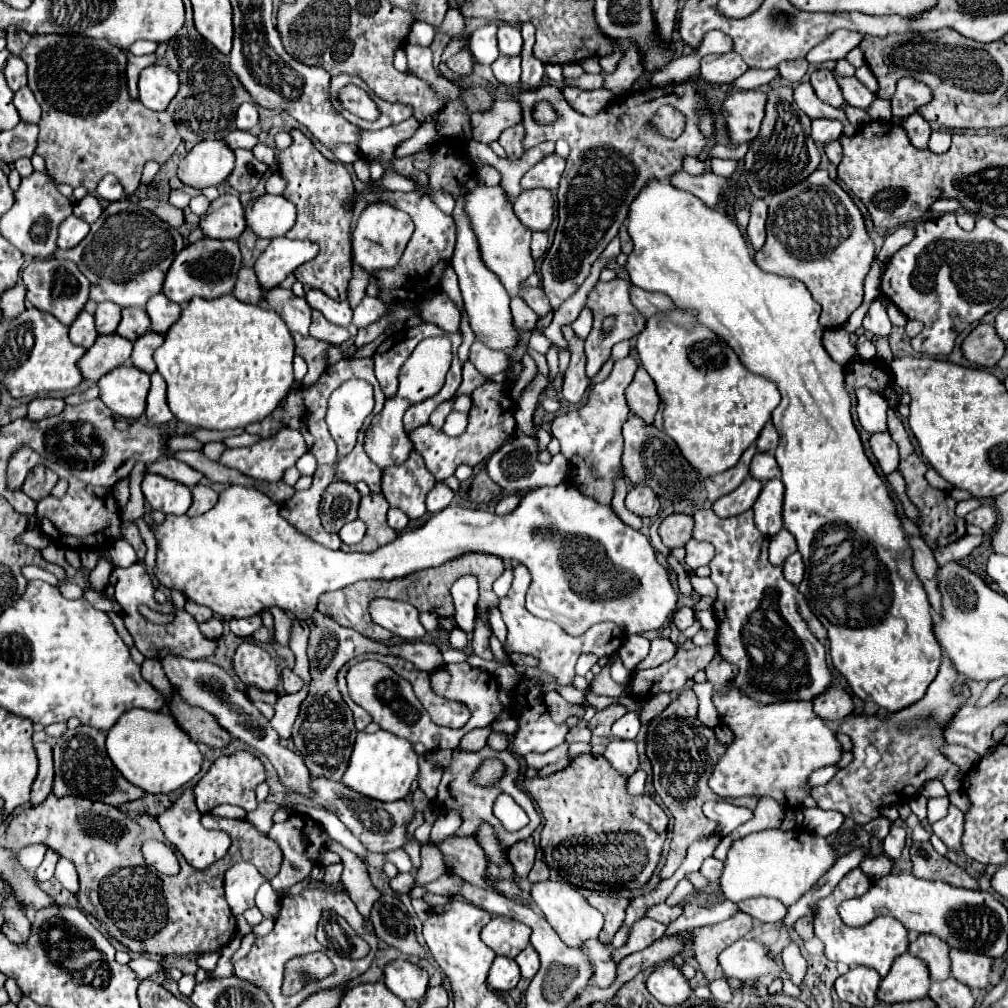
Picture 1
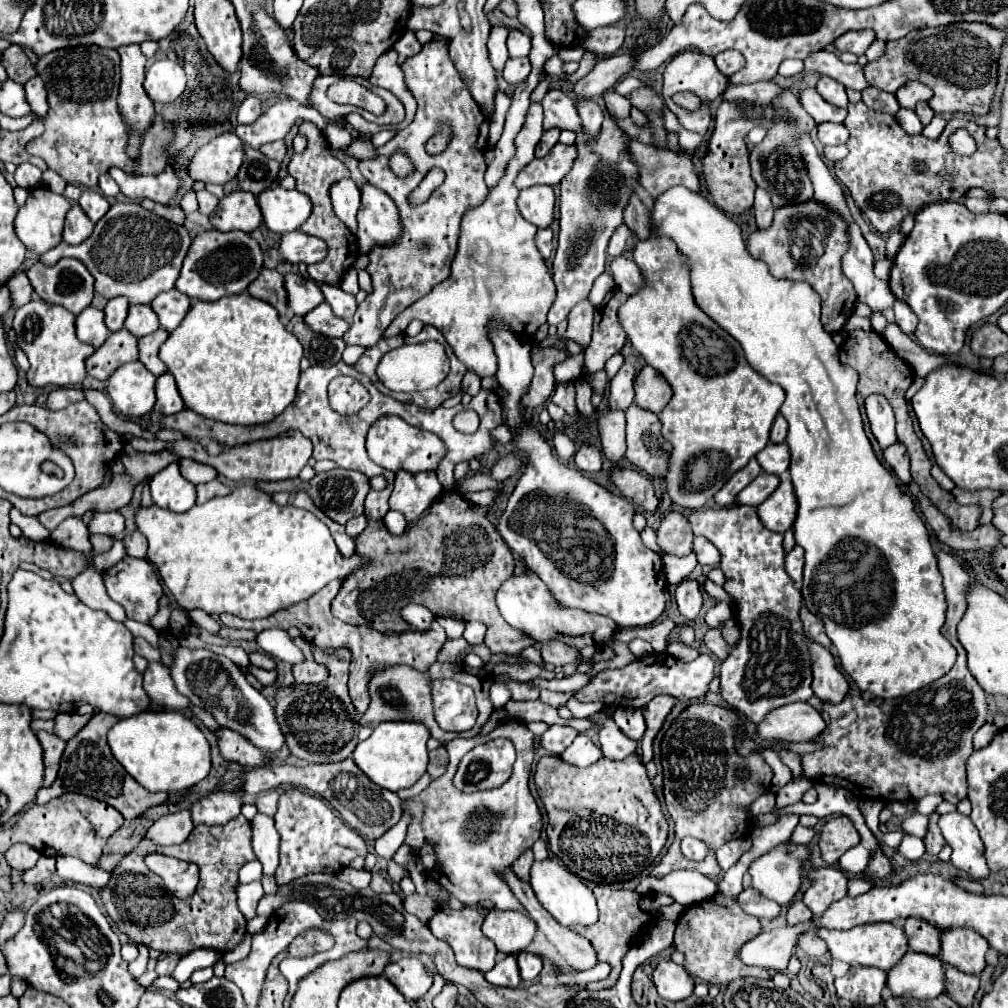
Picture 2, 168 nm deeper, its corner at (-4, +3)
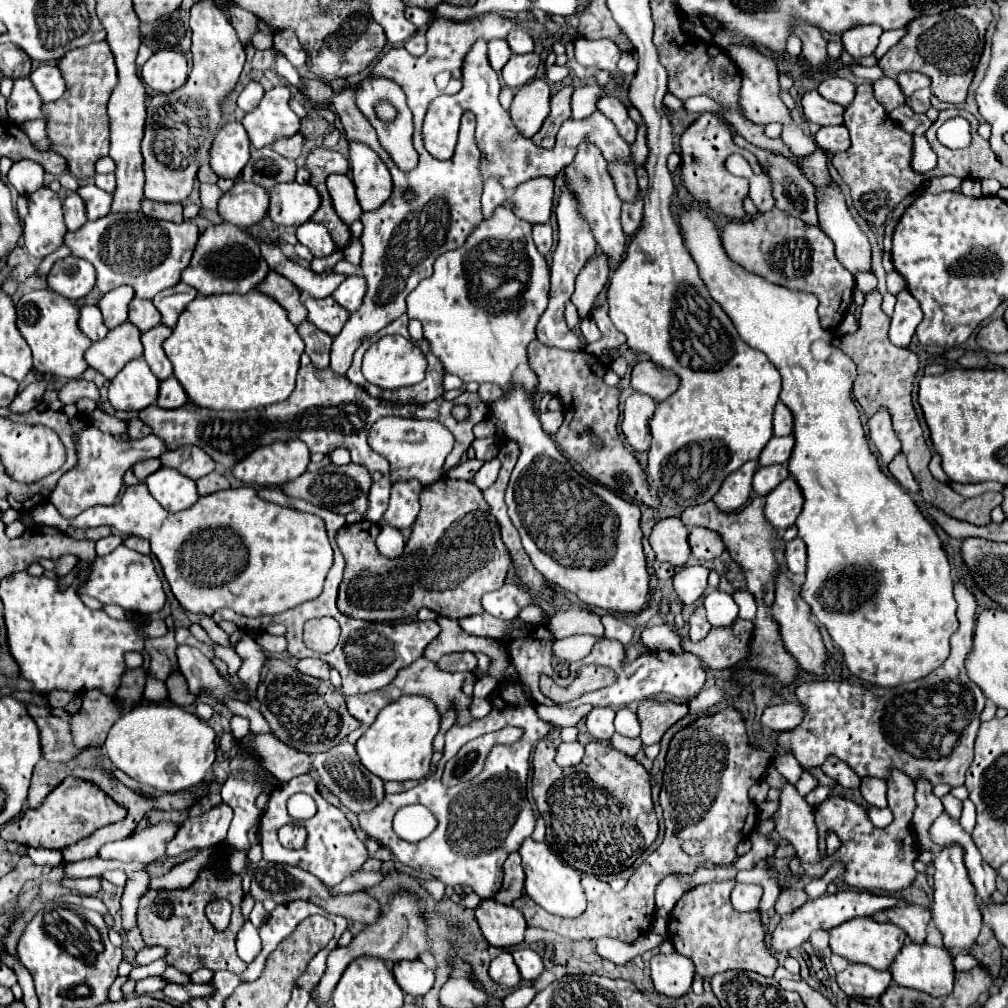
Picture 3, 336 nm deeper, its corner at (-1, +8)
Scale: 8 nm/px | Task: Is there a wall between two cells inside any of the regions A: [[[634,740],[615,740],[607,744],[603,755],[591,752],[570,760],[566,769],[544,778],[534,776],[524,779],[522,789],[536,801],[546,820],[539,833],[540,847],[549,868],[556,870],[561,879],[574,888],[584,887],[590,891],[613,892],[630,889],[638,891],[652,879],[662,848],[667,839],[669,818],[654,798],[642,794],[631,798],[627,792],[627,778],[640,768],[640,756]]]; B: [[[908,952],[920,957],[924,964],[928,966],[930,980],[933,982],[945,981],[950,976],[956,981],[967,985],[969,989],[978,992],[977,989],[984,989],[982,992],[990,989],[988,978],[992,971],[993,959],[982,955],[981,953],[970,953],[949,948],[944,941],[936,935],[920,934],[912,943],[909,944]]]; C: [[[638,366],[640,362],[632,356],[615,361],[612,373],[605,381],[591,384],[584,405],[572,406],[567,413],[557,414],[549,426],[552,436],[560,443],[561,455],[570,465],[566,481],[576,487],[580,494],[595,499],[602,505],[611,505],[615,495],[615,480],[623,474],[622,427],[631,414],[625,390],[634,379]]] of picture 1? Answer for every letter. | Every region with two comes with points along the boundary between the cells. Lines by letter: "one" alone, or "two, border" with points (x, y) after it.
A: two, border (605, 756), (609, 763), (626, 778)
B: two, border (950, 948), (948, 954), (951, 975)
C: one

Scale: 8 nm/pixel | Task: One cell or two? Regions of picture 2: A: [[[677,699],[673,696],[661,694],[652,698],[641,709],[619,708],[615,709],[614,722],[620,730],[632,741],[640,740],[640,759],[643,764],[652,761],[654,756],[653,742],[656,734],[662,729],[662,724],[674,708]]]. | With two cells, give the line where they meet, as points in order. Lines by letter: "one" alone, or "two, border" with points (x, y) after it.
A: two, border (641, 709), (646, 727), (640, 740)

